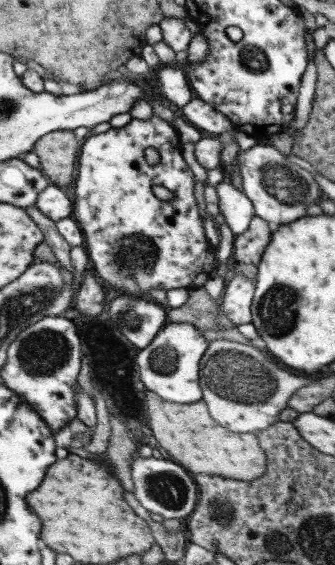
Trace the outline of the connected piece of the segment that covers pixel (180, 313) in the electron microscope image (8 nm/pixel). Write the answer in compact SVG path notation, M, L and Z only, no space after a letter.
M203 287L188 290L188 298L182 306L167 308L166 322L188 323L200 331L218 331L228 328L218 328L215 319L217 313L216 302L212 300Z

